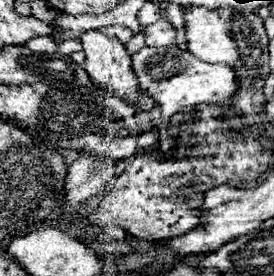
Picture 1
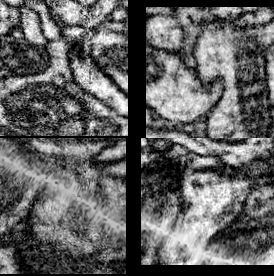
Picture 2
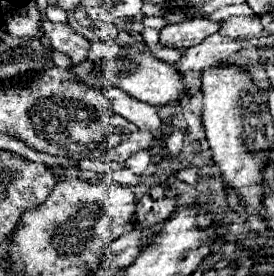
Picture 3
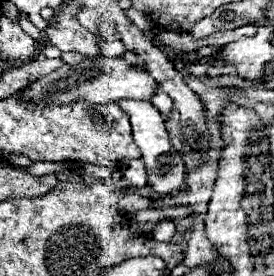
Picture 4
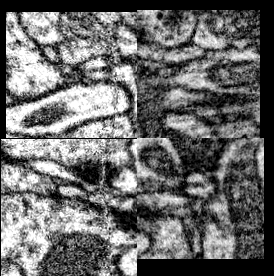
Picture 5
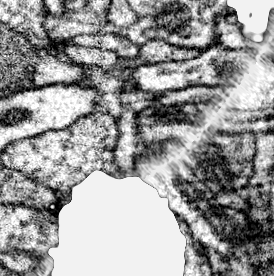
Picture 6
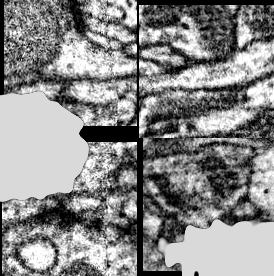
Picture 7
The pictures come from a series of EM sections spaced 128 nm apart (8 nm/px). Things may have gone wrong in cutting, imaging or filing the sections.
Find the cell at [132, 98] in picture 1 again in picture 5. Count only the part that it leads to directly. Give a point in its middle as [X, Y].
[152, 157]

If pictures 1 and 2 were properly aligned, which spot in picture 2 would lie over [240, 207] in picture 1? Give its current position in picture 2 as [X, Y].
[230, 185]

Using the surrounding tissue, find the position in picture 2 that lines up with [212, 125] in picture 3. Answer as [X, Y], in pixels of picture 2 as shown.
[212, 129]

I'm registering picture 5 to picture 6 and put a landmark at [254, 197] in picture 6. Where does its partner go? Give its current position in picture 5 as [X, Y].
[236, 185]

